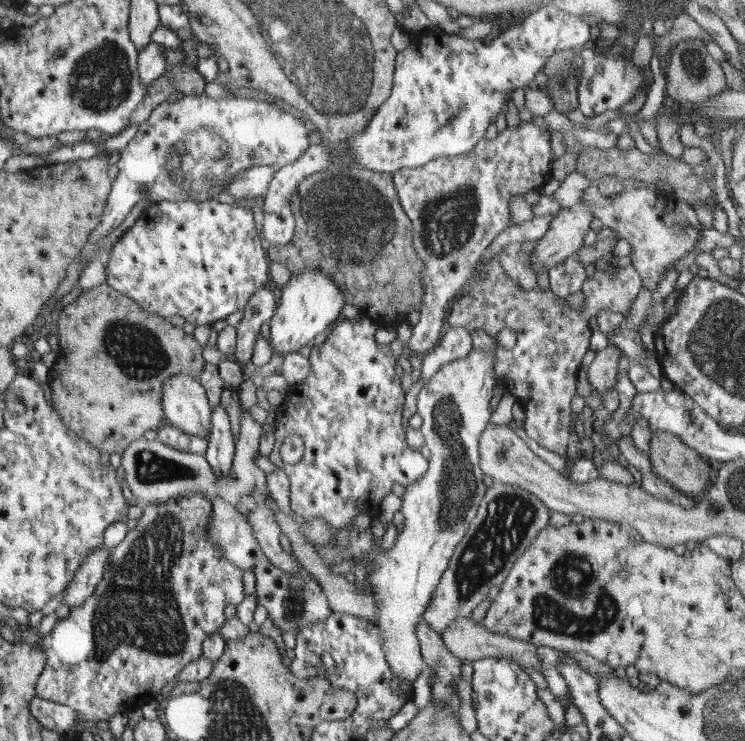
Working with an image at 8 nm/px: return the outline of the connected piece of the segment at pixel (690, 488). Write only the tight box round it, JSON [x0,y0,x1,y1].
[649,432,711,498]

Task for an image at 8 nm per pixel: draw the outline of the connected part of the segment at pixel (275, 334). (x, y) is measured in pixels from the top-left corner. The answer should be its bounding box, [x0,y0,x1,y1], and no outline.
[270,269,347,358]

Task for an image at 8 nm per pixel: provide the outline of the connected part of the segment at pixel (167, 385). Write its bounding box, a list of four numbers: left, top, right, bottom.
[162,373,212,438]

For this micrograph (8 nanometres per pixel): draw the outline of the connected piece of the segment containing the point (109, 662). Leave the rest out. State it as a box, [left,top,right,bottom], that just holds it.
[37,492,244,724]

